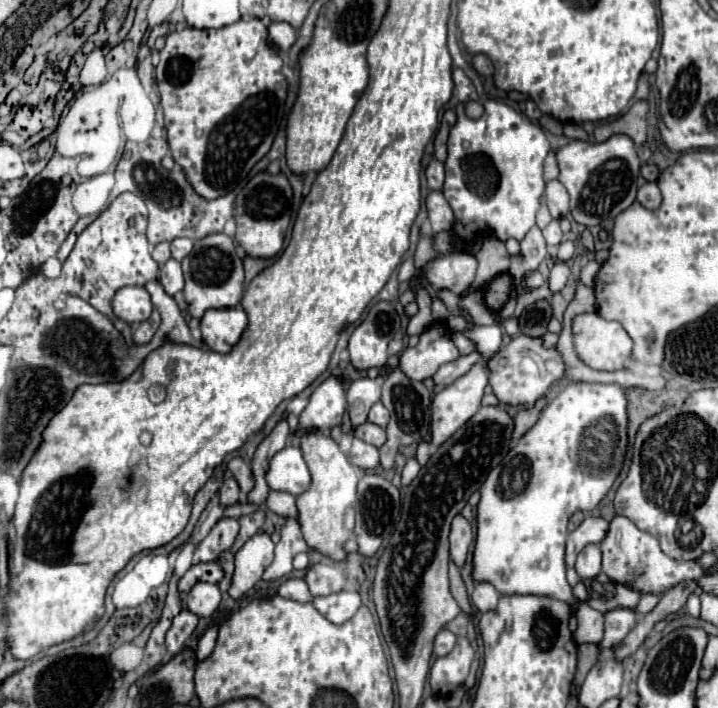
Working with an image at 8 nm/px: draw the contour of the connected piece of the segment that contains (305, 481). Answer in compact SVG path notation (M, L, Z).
M289 445L277 451L267 469L267 483L275 491L287 491L291 495L301 495L311 485L311 475L301 449Z

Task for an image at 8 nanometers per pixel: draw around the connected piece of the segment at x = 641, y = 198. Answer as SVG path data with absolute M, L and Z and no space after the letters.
M645 183L639 191L637 191L637 201L645 207L645 209L657 209L661 205L661 191L657 187L657 183Z

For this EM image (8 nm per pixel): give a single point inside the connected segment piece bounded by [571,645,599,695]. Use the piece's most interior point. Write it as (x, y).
(587, 654)

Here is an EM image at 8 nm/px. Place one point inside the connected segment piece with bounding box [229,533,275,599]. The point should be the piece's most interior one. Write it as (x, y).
(255, 556)

